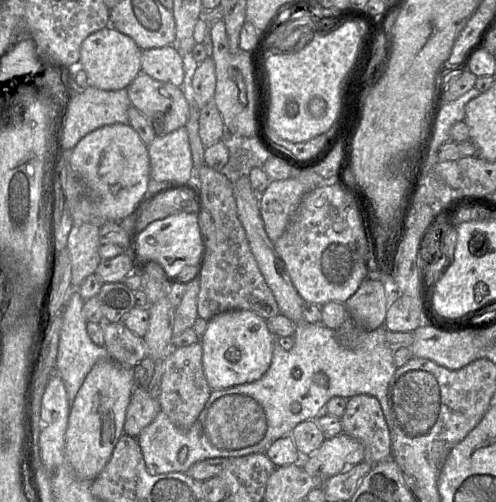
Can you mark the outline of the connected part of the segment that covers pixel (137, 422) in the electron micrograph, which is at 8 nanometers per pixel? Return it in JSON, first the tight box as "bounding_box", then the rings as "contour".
{"bounding_box":[124,388,161,437],"contour":[[[134,388],[127,408],[124,433],[138,437],[161,411],[158,398],[154,398],[147,389]]]}

